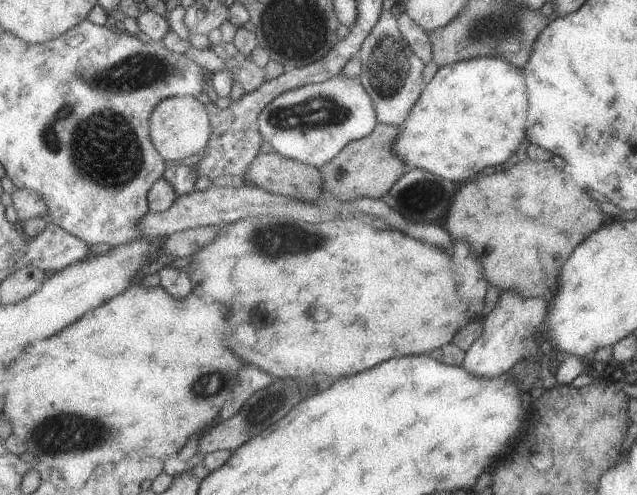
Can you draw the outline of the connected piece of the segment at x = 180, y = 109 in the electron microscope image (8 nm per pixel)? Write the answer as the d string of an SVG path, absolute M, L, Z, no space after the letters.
M195 96L166 99L153 115L153 140L167 161L184 161L209 147L214 135L213 115Z

